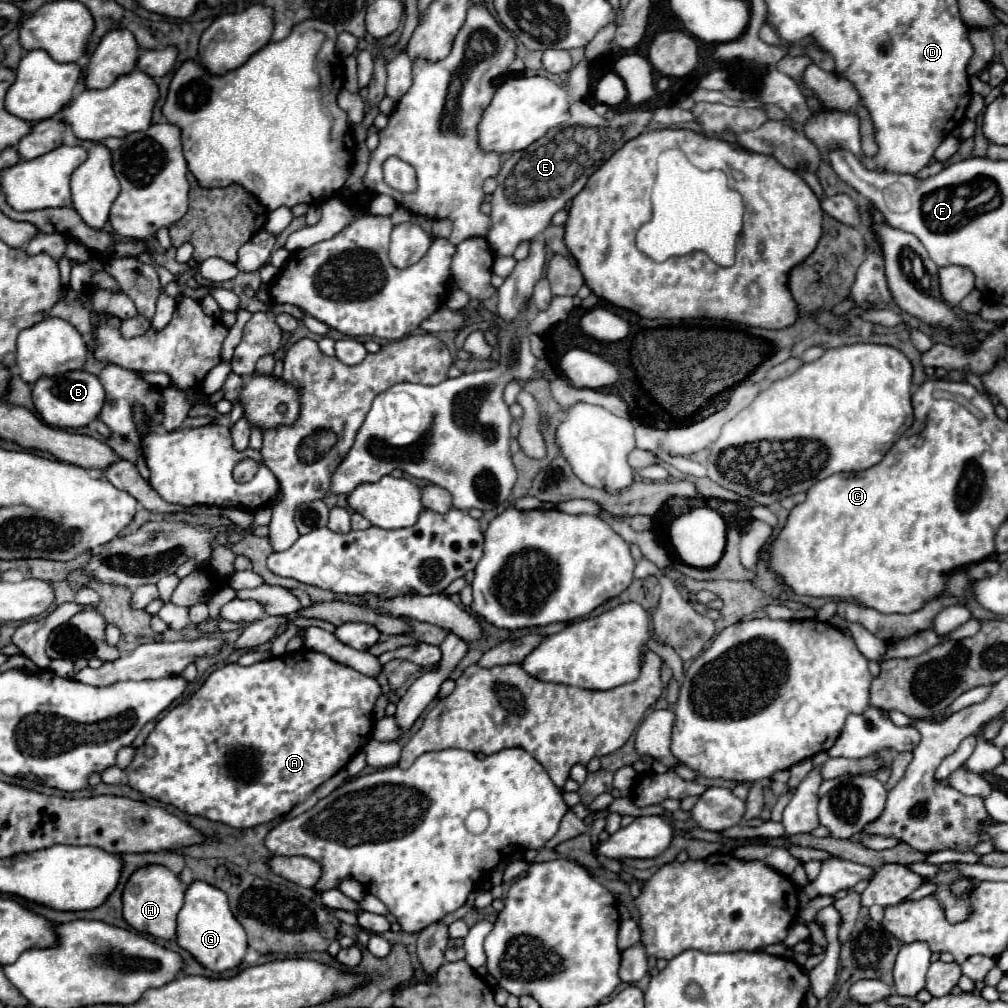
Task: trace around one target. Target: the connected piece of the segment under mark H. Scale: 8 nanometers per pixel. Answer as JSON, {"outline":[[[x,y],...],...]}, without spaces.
{"outline":[[[146,866],[136,870],[124,888],[124,920],[138,932],[148,932],[160,940],[176,940],[176,916],[184,902],[186,886],[164,866]]]}

